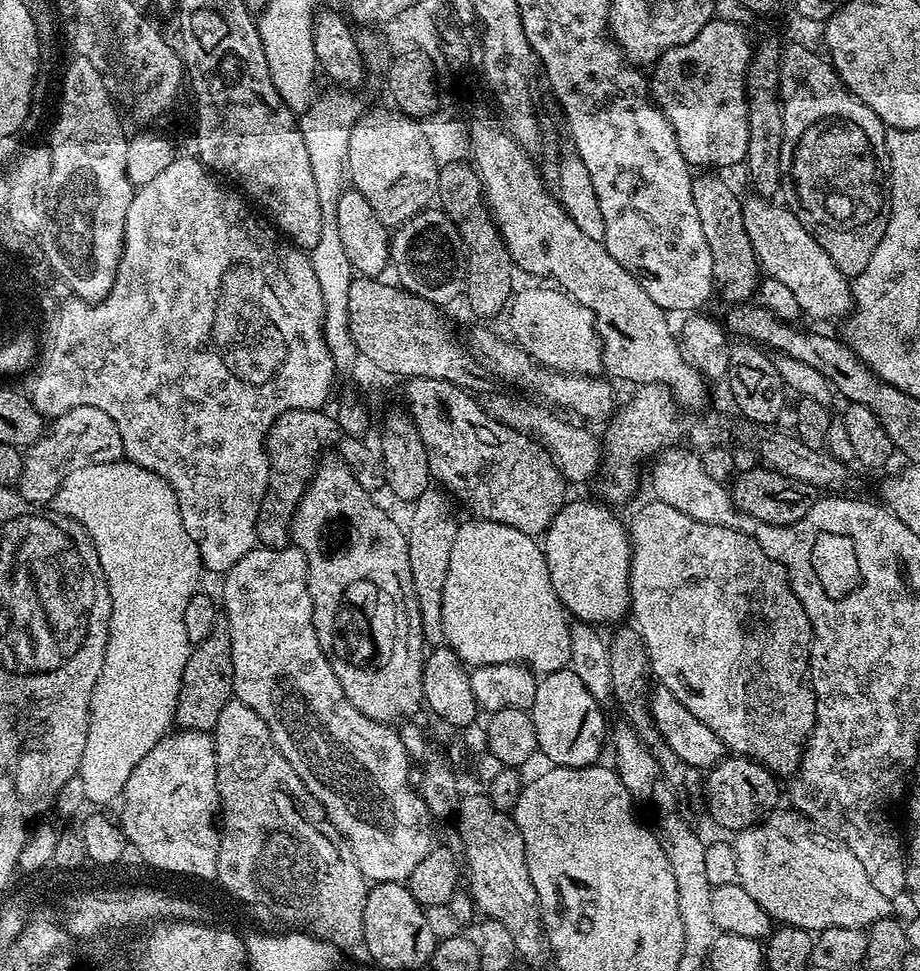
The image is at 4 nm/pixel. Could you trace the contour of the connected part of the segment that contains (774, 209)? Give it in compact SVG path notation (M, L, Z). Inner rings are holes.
M755 194L745 195L742 201L746 234L759 260L759 267L771 279L783 282L792 291L805 317L837 321L847 317L854 308L854 290L849 277L834 266L830 254L822 250L799 215L791 207L783 208L780 204L772 204L776 202L771 199Z

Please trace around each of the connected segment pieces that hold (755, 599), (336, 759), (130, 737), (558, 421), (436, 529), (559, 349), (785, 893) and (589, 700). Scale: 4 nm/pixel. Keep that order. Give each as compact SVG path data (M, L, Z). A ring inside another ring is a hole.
M655 498L649 501L649 504L644 504L637 510L632 524L630 520L632 561L628 579L628 598L631 619L636 619L634 627L644 639L651 675L655 679L657 676L660 679L657 680L659 687L670 690L670 694L674 694L674 698L678 698L678 702L682 702L682 706L686 706L686 710L690 710L690 714L698 718L698 722L710 726L710 730L714 730L714 734L722 738L725 749L744 757L751 757L757 765L765 764L773 777L795 776L796 769L800 767L800 755L804 753L804 744L808 741L808 735L812 733L812 727L816 725L816 695L812 692L808 675L808 659L812 657L810 618L802 602L798 602L783 564L770 558L770 554L766 554L766 550L762 550L762 546L758 546L758 542L752 536L726 526L698 522L690 518L690 514L682 514L682 510L674 510L674 506L666 506Z
M257 546L250 549L229 572L223 573L222 580L224 580L222 616L230 630L230 646L232 647L232 661L234 662L232 691L235 699L242 701L246 706L250 706L250 710L254 710L254 714L258 714L258 718L262 718L262 722L266 722L266 726L274 738L274 746L278 746L278 750L284 755L286 762L290 762L290 766L294 766L294 774L298 774L298 778L302 778L306 790L310 790L310 794L314 794L314 798L318 798L318 802L324 807L324 812L328 815L330 823L348 841L350 850L354 854L357 866L362 870L364 879L381 884L391 880L397 882L407 881L408 876L414 874L414 866L418 866L418 862L422 862L422 858L426 858L426 854L430 854L433 850L432 826L434 826L434 819L431 813L428 812L427 804L420 796L419 791L414 789L413 777L408 777L410 757L406 746L402 746L399 731L395 727L379 724L374 718L366 718L366 714L362 714L362 710L354 707L350 702L350 698L346 698L346 694L342 690L342 686L318 642L318 634L314 630L310 590L308 589L308 563L304 553L295 546L286 548Z
M127 458L106 462L105 464L91 464L90 466L75 468L68 473L68 477L64 479L62 486L54 494L51 507L55 511L61 512L64 516L74 518L88 531L88 536L98 554L98 562L102 566L104 577L110 590L112 609L110 610L110 626L108 627L108 641L106 642L106 658L102 658L102 674L98 674L98 682L94 682L94 694L90 698L86 750L82 750L82 762L79 763L77 772L77 776L82 782L85 799L90 804L96 804L94 806L104 806L100 804L108 804L114 799L117 801L123 795L126 781L130 778L130 774L133 773L134 767L138 766L138 762L142 758L146 758L146 754L150 754L150 750L154 750L154 746L158 741L167 736L173 727L176 718L176 703L182 686L182 670L186 670L186 662L190 651L190 641L186 634L186 622L184 621L186 602L190 602L190 598L196 595L198 591L196 583L200 580L200 572L202 573L200 546L197 537L193 533L192 536L188 533L190 528L182 518L180 503L176 497L176 491L172 489L172 485L167 480L163 480L158 474L132 463Z
M492 392L483 397L482 403L486 414L499 421L500 424L513 428L524 435L537 440L541 449L550 459L551 467L557 468L564 475L565 481L580 484L588 480L602 468L602 444L592 432L587 432L579 423L571 424L559 411L553 410L547 403L537 402L535 399L523 400L520 396L507 396L504 392ZM540 403L540 404L535 404ZM560 416L561 417L560 417Z
M429 488L413 501L410 530L406 534L411 578L422 618L424 643L430 648L441 647L445 643L442 630L442 590L445 586L446 570L449 568L450 550L459 528L449 495L441 489L438 490Z
M544 286L548 288L524 288L515 293L511 297L510 303L506 309L506 317L508 316L508 328L512 331L511 339L515 341L519 347L523 348L524 353L531 356L538 364L543 364L546 368L551 368L553 372L569 372L575 376L599 376L603 373L603 364L601 362L600 335L596 333L596 322L592 319L592 312L586 306L582 306L575 300L573 296L569 296L567 292L561 292L555 286Z
M773 810L760 821L735 833L736 878L739 884L766 910L773 921L790 928L805 928L807 932L818 933L824 928L862 928L893 915L893 901L874 887L866 875L862 862L854 858L841 840L837 840L808 816L801 812Z
M571 667L549 672L537 679L530 711L539 755L544 755L549 765L557 768L585 768L601 759L600 751L606 748L606 712Z

